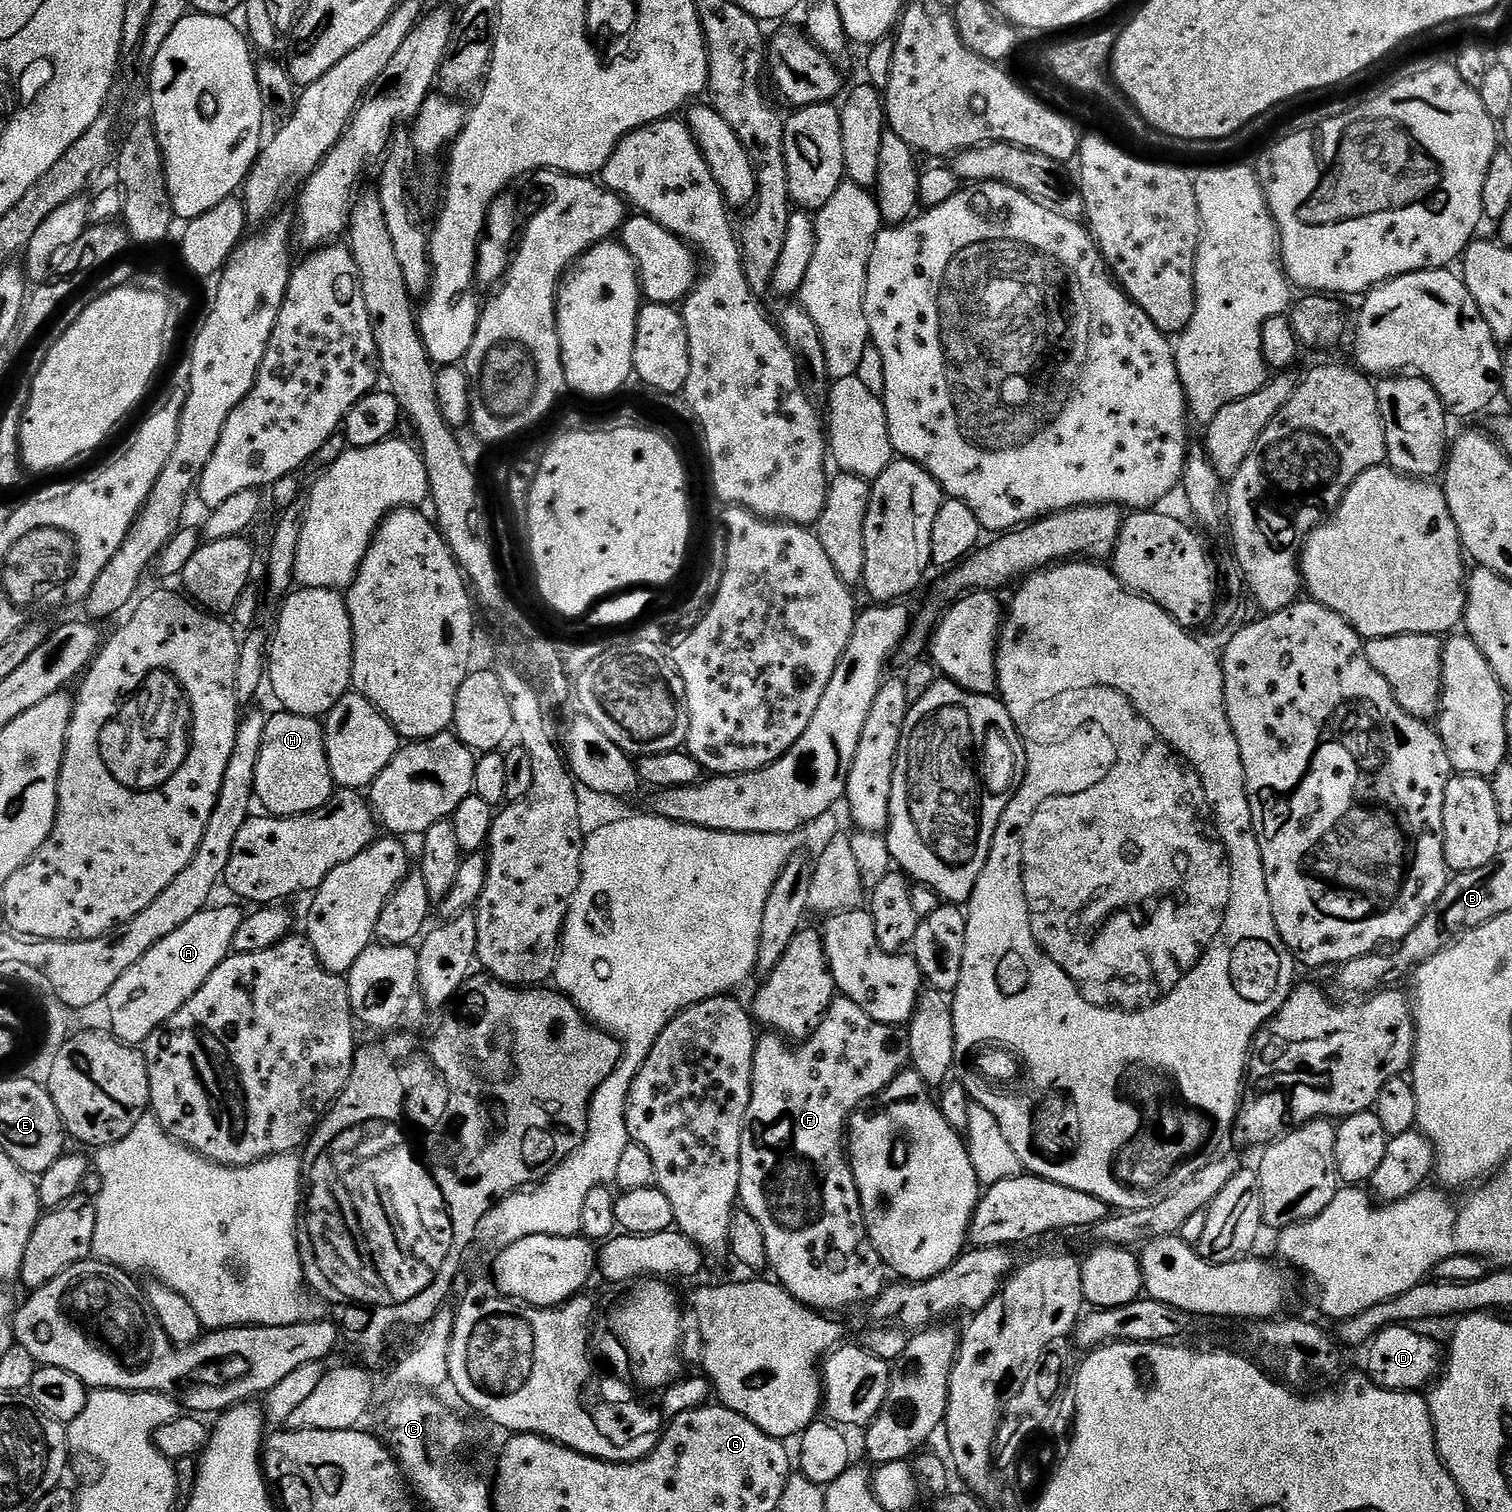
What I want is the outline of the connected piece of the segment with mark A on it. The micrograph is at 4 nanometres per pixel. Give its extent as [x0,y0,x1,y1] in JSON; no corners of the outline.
[106,904,245,1045]

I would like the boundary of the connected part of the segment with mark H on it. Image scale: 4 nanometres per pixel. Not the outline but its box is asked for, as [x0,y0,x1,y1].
[256,710,334,816]

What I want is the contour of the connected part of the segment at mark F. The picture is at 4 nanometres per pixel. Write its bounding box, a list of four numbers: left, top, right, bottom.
[739,995,909,1314]

